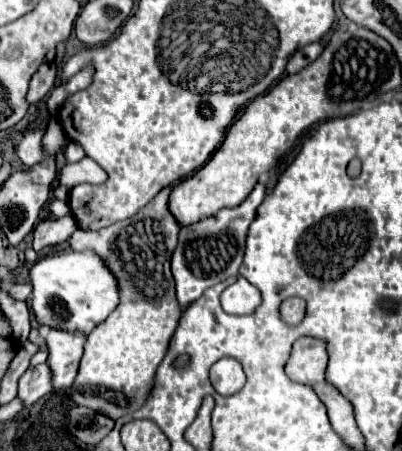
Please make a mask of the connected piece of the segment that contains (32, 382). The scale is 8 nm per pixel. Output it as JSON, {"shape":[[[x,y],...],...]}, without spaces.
{"shape":[[[48,364],[30,366],[24,376],[18,382],[18,396],[26,406],[32,406],[36,400],[40,400],[44,394],[48,394],[50,388],[50,368]]]}

